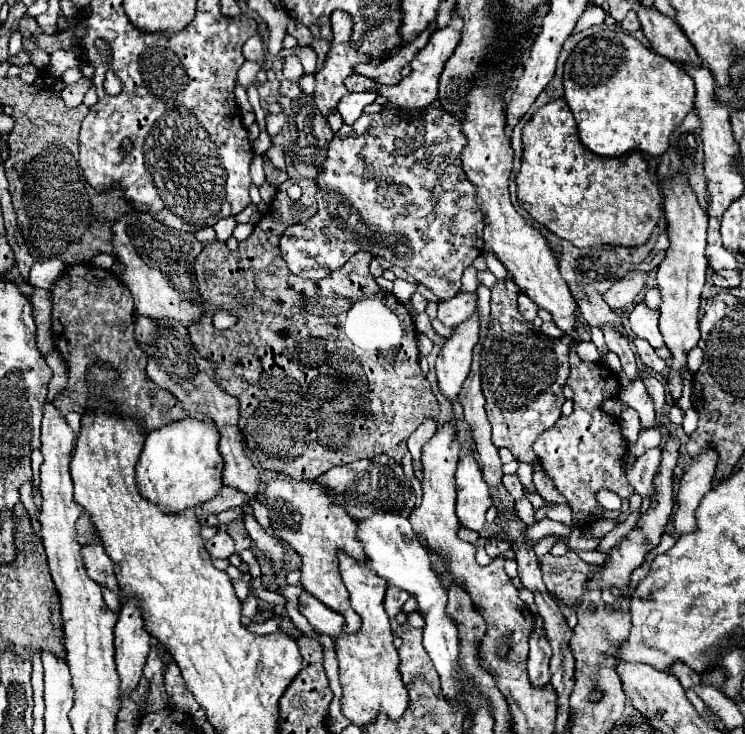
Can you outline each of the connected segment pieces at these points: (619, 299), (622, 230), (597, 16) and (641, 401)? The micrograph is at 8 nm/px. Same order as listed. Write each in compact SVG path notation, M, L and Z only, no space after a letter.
M634 271L630 277L618 279L602 297L612 309L626 309L626 305L630 305L640 295L646 279L648 271Z
M552 99L542 105L524 125L524 157L520 173L516 175L518 205L524 207L534 221L550 229L576 247L594 245L644 245L660 221L660 191L656 189L656 157L632 151L622 157L600 157L588 151L580 137L574 115L564 99Z
M590 5L590 7L584 11L584 15L580 17L580 23L578 23L576 29L582 31L582 29L588 29L588 27L592 27L592 25L600 25L600 23L604 23L604 17L606 17L606 13L604 13L602 7Z
M640 379L638 381L630 381L626 387L622 387L618 397L628 407L638 411L640 425L648 425L648 421L652 421L652 399L648 399L648 393L646 393L644 383Z

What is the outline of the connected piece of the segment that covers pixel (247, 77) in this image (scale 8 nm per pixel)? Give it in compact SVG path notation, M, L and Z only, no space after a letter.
M246 61L246 63L240 67L240 71L238 71L238 83L240 83L244 89L248 89L250 85L256 83L256 73L258 73L258 71L260 71L260 65Z

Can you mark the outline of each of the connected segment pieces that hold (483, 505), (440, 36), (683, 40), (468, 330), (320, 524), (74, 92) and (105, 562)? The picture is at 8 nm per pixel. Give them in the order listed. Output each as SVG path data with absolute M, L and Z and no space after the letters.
M472 455L460 457L460 465L456 469L456 515L460 525L472 531L484 529L484 515L492 505L490 489L482 479L482 469Z
M452 11L452 21L446 29L440 29L436 33L432 33L428 45L424 49L418 51L418 55L412 59L412 73L408 77L404 77L398 85L382 85L382 83L376 83L368 77L362 77L362 75L352 75L348 77L346 85L350 91L374 91L378 95L382 95L386 99L386 103L390 103L392 107L400 109L400 111L406 111L408 115L414 115L416 111L422 111L426 107L430 107L434 101L436 101L436 95L438 95L438 79L440 79L440 73L442 73L442 67L444 67L444 61L448 59L448 53L452 53L452 49L456 47L456 41L460 41L460 19L456 17L456 13Z
M636 3L634 11L640 19L644 35L658 55L664 55L674 63L702 63L694 45L688 41L688 37L672 17L662 15L654 7L644 7L642 3Z
M478 315L456 327L456 333L444 343L436 359L438 389L448 401L456 401L462 383L468 377L472 363L472 349L478 341Z
M272 479L266 483L266 501L270 509L272 529L274 535L288 545L292 545L300 557L302 557L302 583L310 595L314 595L318 601L328 605L330 609L338 611L346 619L346 633L358 633L362 623L360 615L352 609L348 599L348 589L342 583L340 569L338 569L338 551L346 551L350 557L354 557L360 563L368 563L368 557L364 555L364 545L356 537L356 521L344 513L338 505L332 503L332 497L328 497L314 481L294 481L294 479Z
M80 79L80 81L76 81L74 85L68 85L68 87L62 91L64 103L66 103L70 109L76 107L76 105L82 105L82 99L84 99L84 93L86 93L88 87L90 87L90 81L88 81L88 79Z
M100 541L92 543L92 545L84 545L82 547L82 555L84 555L84 565L86 565L86 571L88 575L100 583L102 587L114 591L114 593L120 593L120 587L118 587L118 581L114 577L114 565L112 565L112 559L106 555L104 547L100 545Z

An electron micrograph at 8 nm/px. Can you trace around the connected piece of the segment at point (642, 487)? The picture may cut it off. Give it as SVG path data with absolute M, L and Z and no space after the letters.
M650 449L642 457L638 457L634 467L626 473L630 485L636 489L640 497L646 497L646 499L654 497L656 493L654 477L658 475L658 469L660 469L660 457L662 457L660 449Z

